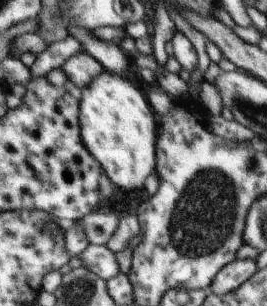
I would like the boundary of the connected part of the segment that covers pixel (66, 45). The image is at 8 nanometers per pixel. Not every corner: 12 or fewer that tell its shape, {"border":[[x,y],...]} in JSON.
{"border":[[70,35],[51,43],[36,56],[30,68],[31,79],[46,78],[61,68],[81,49]]}

